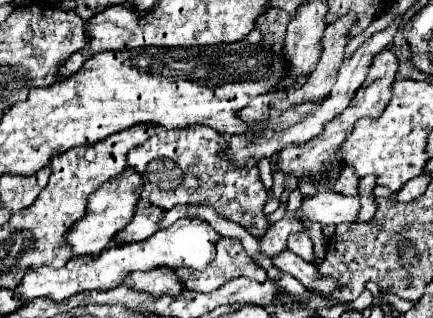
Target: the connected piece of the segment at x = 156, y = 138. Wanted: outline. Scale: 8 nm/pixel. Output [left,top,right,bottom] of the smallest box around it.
[127,128,269,240]

